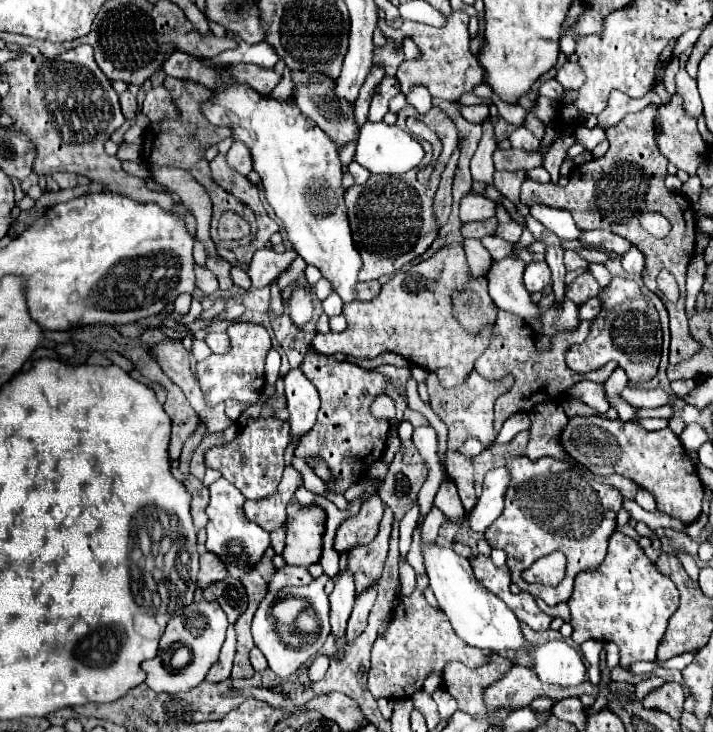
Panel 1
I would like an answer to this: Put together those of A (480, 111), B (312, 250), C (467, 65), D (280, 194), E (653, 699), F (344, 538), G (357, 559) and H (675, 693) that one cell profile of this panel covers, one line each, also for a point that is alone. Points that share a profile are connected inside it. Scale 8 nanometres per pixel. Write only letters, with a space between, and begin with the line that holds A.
A
B D
C
E H
F
G

